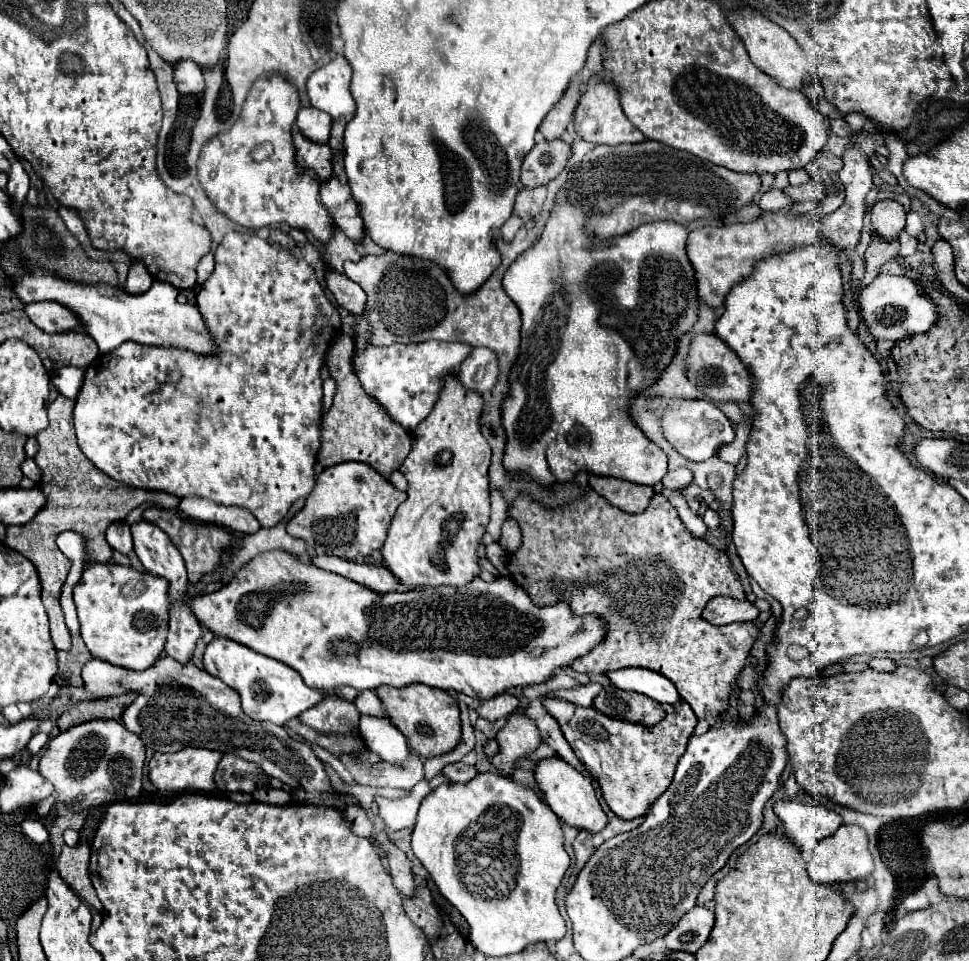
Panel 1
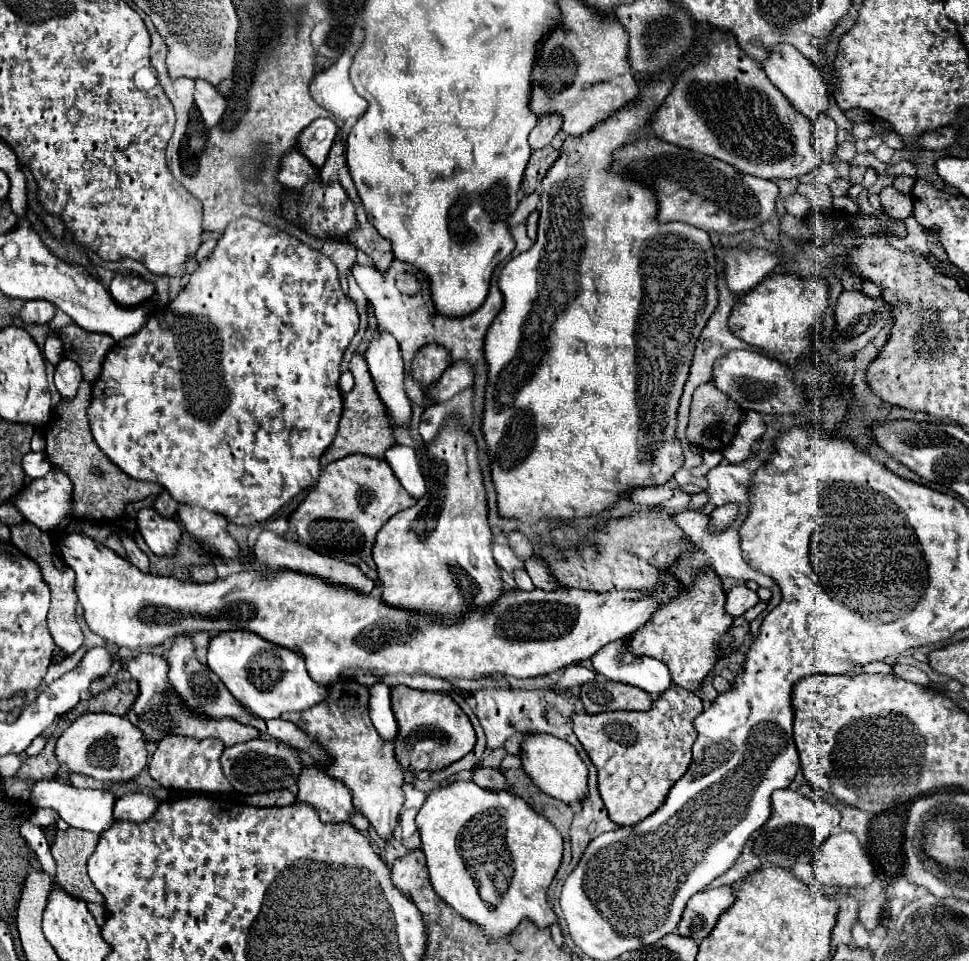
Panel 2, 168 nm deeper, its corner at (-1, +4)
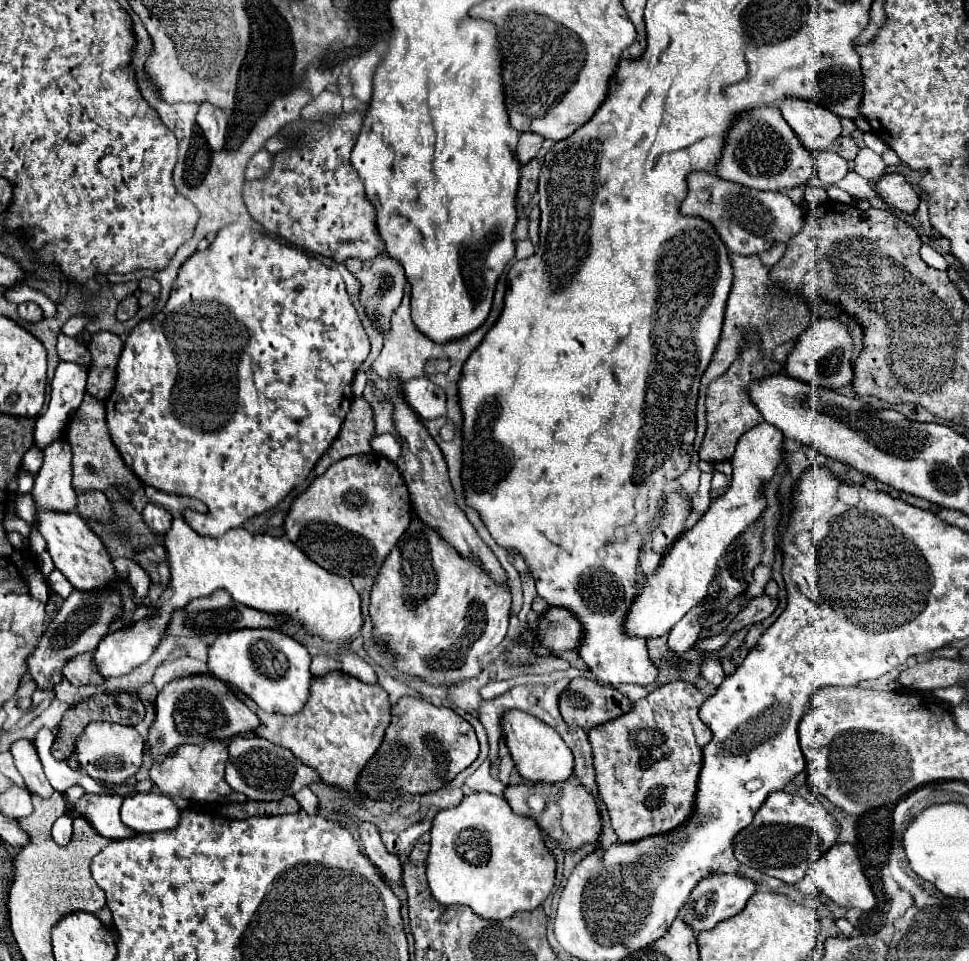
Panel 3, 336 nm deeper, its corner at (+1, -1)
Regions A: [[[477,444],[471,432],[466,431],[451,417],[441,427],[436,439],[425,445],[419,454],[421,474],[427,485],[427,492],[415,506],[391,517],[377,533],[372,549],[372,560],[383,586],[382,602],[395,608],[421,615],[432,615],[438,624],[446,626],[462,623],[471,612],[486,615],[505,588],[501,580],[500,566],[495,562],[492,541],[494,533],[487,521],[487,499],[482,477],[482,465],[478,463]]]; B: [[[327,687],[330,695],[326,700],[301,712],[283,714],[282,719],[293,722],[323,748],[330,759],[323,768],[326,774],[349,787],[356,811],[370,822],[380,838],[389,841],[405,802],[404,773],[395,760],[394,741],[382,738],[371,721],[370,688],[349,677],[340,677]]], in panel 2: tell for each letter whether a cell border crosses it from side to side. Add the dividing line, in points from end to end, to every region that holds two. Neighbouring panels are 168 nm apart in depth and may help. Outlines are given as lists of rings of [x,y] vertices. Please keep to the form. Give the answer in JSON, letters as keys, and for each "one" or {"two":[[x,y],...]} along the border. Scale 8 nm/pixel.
{"A":"one","B":"one"}

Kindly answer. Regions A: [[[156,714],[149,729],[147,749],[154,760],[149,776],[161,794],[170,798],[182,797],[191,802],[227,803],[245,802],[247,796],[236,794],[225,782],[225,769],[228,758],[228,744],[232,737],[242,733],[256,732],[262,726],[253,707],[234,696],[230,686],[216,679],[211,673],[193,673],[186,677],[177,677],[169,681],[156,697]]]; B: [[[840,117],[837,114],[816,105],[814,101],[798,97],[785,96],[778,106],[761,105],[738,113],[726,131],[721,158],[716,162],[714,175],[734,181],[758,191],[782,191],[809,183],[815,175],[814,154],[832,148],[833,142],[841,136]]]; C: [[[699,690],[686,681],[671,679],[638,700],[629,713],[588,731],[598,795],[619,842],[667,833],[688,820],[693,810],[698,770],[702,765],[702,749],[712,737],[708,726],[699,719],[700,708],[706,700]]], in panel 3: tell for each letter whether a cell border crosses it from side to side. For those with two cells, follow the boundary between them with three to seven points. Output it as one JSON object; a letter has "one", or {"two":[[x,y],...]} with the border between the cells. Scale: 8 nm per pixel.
{"A":{"two":[[226,742],[209,739],[196,743],[182,743],[174,747],[162,759],[154,762]]},"B":{"two":[[778,106],[782,118],[813,154]]},"C":"one"}

